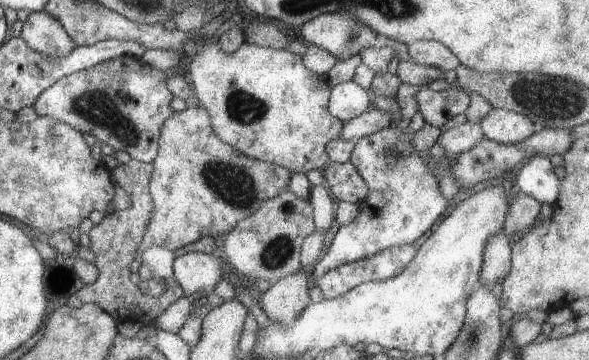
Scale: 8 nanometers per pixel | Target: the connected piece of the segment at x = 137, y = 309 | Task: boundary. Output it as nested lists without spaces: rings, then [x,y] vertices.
[[[131,159],[109,171],[112,182],[124,188],[130,195],[132,204],[128,209],[106,214],[103,221],[90,230],[89,235],[92,241],[90,250],[95,254],[93,263],[98,267],[99,275],[89,285],[82,285],[82,288],[69,298],[68,306],[77,309],[84,304],[94,303],[112,316],[117,324],[134,319],[142,322],[143,325],[148,325],[156,321],[173,302],[185,296],[180,283],[172,281],[166,288],[166,292],[162,294],[162,298],[148,298],[140,294],[140,289],[130,278],[130,262],[136,258],[143,232],[153,216],[153,198],[149,189],[153,166],[152,163]]]

